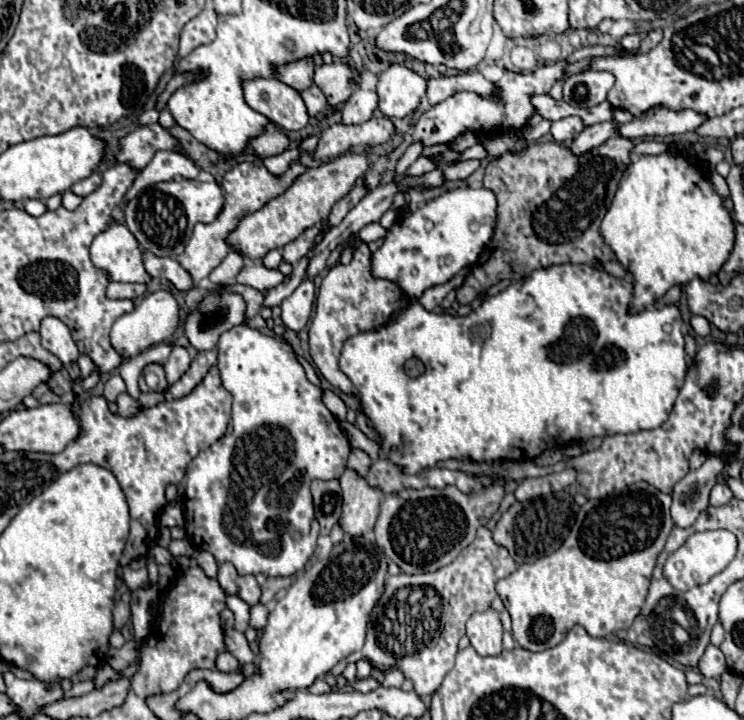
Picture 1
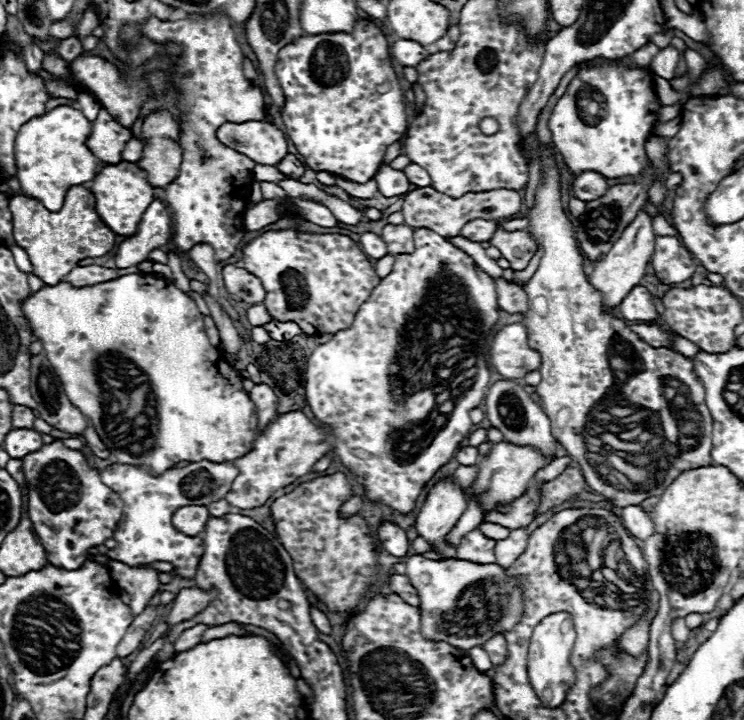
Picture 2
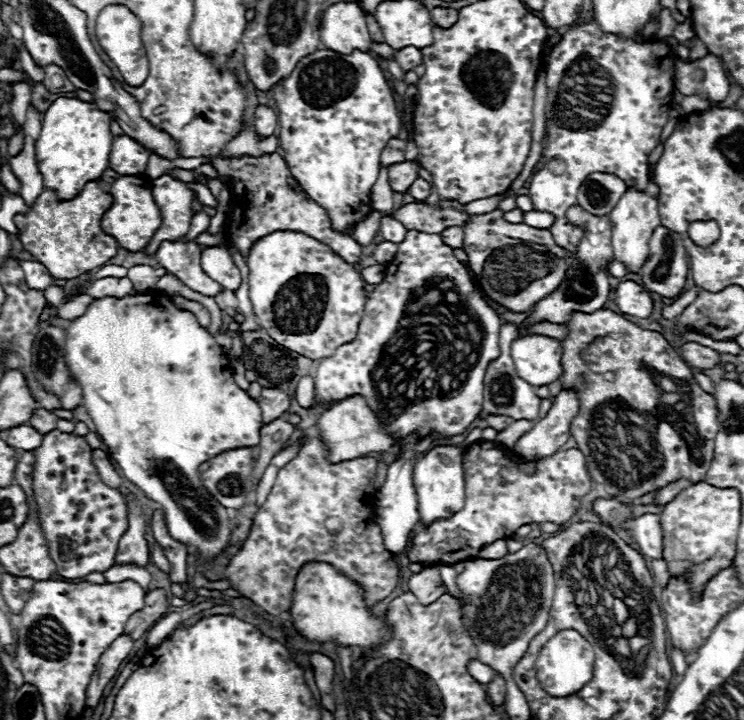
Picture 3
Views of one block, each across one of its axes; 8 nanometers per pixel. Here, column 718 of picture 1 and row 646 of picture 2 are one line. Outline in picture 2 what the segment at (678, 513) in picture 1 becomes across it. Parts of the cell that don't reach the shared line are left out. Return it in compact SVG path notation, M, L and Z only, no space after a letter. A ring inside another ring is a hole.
M422 554L410 556L406 562L406 576L412 580L412 586L420 596L420 634L426 640L446 642L460 650L470 650L482 646L496 632L510 630L522 614L522 594L516 588L516 582L506 576L506 570L496 564L474 564L466 560L428 560Z

